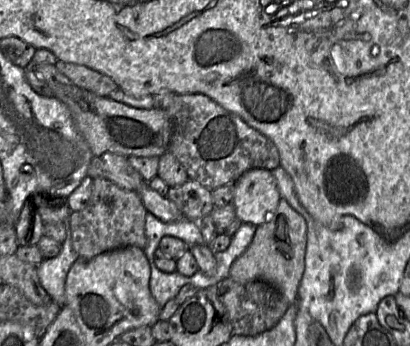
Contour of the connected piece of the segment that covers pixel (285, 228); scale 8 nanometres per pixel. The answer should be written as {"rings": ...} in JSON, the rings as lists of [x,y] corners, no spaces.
{"rings":[[[280,198],[276,211],[265,223],[256,227],[251,244],[231,266],[229,278],[241,284],[255,280],[266,282],[282,294],[289,306],[293,305],[305,268],[306,241],[305,219]]]}

